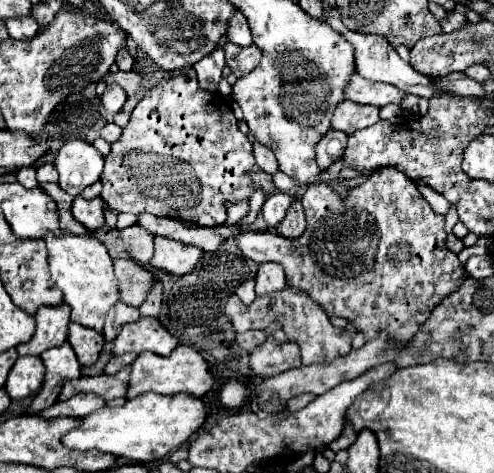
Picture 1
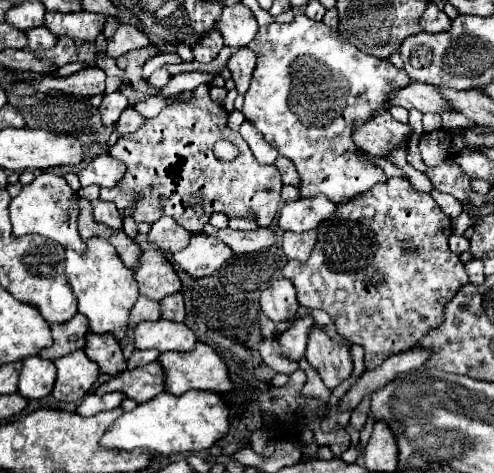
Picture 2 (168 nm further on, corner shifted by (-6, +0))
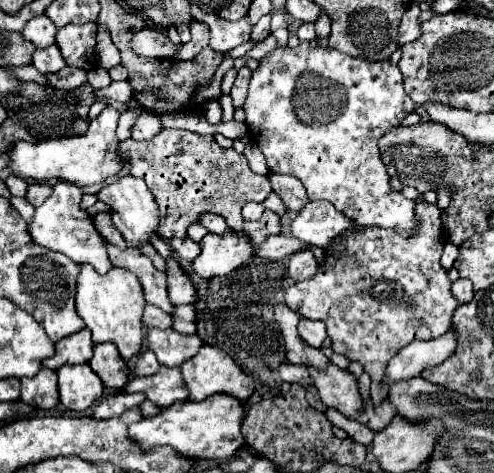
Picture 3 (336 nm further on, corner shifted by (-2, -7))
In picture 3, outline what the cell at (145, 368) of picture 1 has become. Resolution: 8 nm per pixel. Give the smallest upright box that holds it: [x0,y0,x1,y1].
[180,345,256,401]

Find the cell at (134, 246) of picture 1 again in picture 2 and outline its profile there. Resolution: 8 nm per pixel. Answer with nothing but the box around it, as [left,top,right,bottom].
[148,216,190,254]

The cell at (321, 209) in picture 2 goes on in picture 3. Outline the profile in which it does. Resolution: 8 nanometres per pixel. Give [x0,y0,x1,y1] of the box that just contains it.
[292,201,356,249]

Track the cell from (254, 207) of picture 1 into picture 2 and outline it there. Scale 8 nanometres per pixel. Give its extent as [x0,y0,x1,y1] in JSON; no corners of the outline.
[228,214,256,230]

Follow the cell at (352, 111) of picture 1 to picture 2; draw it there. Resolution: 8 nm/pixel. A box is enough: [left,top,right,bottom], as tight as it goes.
[352,112,410,156]

